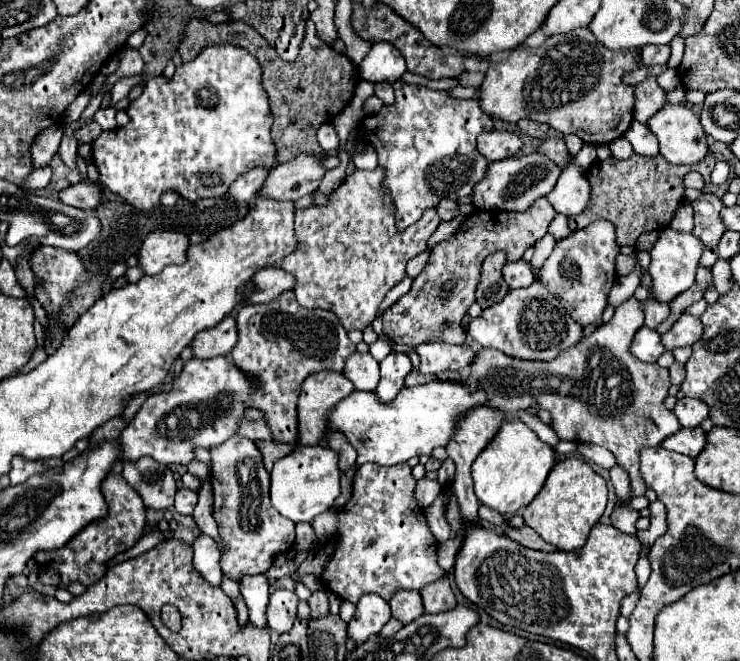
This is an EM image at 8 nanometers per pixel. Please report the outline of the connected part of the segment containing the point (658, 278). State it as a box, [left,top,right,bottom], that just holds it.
[648,229,700,303]

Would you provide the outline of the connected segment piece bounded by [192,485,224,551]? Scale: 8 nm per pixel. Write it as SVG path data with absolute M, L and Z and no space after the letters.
M202 485L200 487L200 499L198 499L198 505L196 505L196 511L192 513L198 529L206 535L210 535L216 543L218 543L218 549L222 551L224 545L222 545L222 539L218 535L218 527L216 527L216 521L212 517L212 489L210 485Z

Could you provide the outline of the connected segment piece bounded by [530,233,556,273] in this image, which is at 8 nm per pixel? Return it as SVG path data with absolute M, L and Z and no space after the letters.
M546 233L546 235L534 245L534 257L530 259L530 265L532 265L532 269L534 269L536 273L540 271L540 267L544 265L544 261L548 259L548 255L552 253L554 245L556 245L556 241L554 241L554 237L552 237L550 233Z

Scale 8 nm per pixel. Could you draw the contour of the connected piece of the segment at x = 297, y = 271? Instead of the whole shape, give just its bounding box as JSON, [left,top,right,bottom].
[280,167,440,331]

